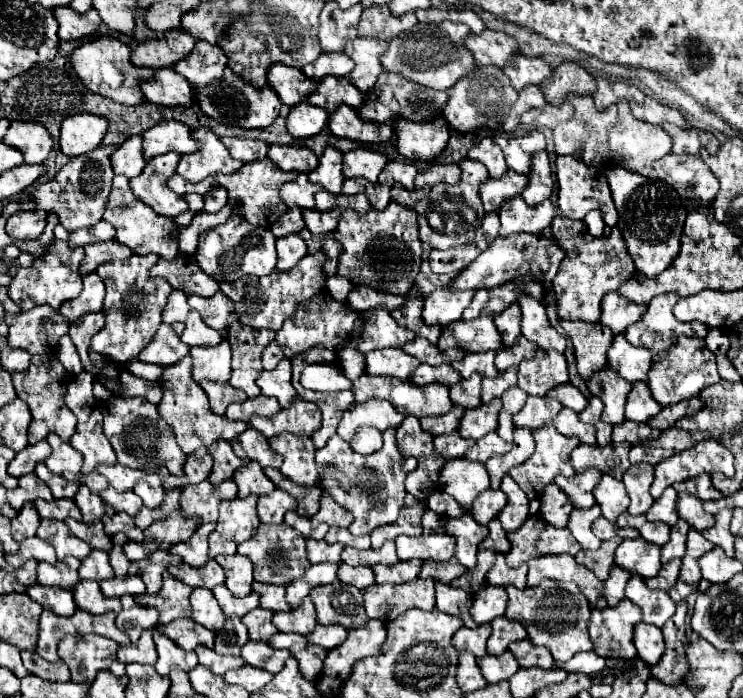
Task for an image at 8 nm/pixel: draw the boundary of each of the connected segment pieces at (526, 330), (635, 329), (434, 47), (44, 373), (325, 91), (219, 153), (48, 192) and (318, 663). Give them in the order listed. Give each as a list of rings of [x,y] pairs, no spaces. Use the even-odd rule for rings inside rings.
[[[520,297],[518,305],[522,309],[522,335],[540,349],[556,349],[562,353],[566,349],[566,339],[550,327],[544,303],[532,297]]]
[[[660,295],[654,297],[648,305],[648,311],[640,321],[632,323],[624,337],[630,345],[644,347],[652,353],[652,363],[664,357],[664,353],[676,345],[676,337],[692,335],[704,339],[708,333],[708,326],[699,321],[682,323],[673,314],[673,307],[679,301],[678,295]]]
[[[442,21],[442,23],[418,23],[418,29],[410,29],[400,33],[400,37],[390,41],[388,51],[382,55],[382,65],[386,71],[400,73],[418,85],[446,91],[460,77],[466,77],[476,69],[476,61],[468,47],[464,45],[464,37],[470,35],[468,25]]]
[[[54,355],[32,357],[28,371],[14,373],[12,379],[14,379],[18,397],[26,401],[26,405],[32,411],[32,425],[28,429],[28,441],[36,445],[36,441],[46,439],[48,433],[56,433],[62,441],[70,441],[72,433],[76,433],[76,417],[64,405],[64,393],[66,393],[66,383],[70,381],[70,375],[60,365],[60,361]]]
[[[324,77],[318,89],[308,97],[308,103],[322,107],[328,113],[334,113],[340,105],[348,105],[360,109],[364,105],[364,93],[360,93],[348,77]]]
[[[196,129],[196,141],[200,141],[200,149],[190,155],[182,155],[178,163],[178,175],[186,181],[200,183],[208,175],[216,173],[236,173],[242,163],[232,159],[224,143],[210,129]]]
[[[114,145],[98,147],[92,153],[84,153],[80,157],[72,157],[52,181],[38,185],[32,191],[32,197],[40,211],[52,211],[58,215],[60,223],[66,231],[76,231],[82,227],[92,227],[98,221],[102,221],[102,213],[106,209],[108,193],[112,187],[112,165],[110,165],[110,153],[114,151]]]
[[[276,633],[272,641],[268,641],[274,649],[288,649],[292,657],[298,661],[300,673],[308,681],[316,681],[324,667],[326,649],[320,649],[318,645],[310,645],[304,637],[296,633]]]

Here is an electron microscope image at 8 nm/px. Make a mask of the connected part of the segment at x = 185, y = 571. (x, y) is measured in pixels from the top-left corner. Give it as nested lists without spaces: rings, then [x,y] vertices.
[[[210,559],[200,569],[192,569],[190,565],[182,565],[180,569],[170,569],[170,573],[176,579],[184,581],[186,585],[190,585],[192,589],[196,589],[196,587],[214,589],[216,585],[222,585],[224,583],[224,569],[214,559]]]

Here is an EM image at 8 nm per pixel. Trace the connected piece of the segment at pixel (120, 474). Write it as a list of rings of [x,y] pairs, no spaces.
[[[116,463],[116,465],[98,465],[96,471],[98,471],[100,475],[104,475],[104,477],[110,481],[110,485],[112,485],[116,491],[120,491],[120,493],[132,489],[132,487],[138,483],[138,479],[144,477],[142,471],[134,471],[134,469],[122,467],[120,463]]]

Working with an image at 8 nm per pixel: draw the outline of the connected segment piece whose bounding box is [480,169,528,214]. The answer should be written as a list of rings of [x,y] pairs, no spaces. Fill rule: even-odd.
[[[512,169],[500,179],[484,181],[484,185],[480,185],[480,199],[482,199],[485,213],[498,211],[504,201],[520,195],[526,187],[528,187],[528,177],[518,175]]]

